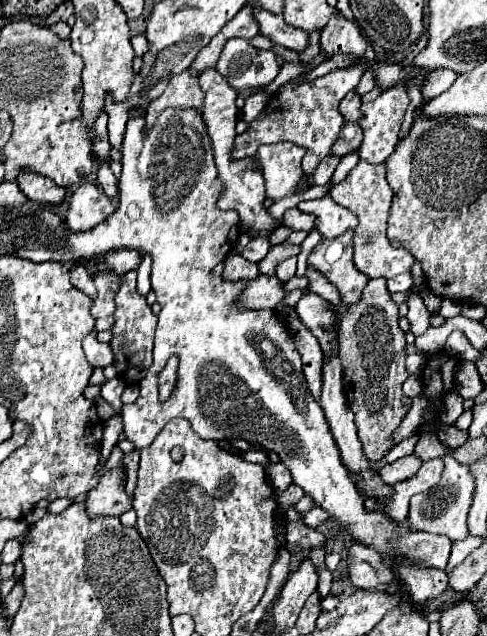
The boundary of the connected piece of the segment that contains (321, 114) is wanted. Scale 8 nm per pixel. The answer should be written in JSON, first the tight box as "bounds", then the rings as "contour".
{"bounds":[233,68,363,178],"contour":[[[341,68],[341,70],[331,70],[327,76],[321,76],[313,82],[305,82],[299,86],[287,84],[285,88],[281,88],[281,92],[273,94],[265,110],[257,116],[257,120],[251,122],[249,130],[235,138],[233,158],[247,158],[247,156],[255,158],[259,144],[275,144],[287,140],[307,148],[307,154],[303,158],[303,170],[311,178],[317,164],[329,154],[329,148],[337,140],[339,128],[343,124],[343,116],[339,114],[337,106],[341,98],[357,86],[361,74],[363,74],[361,68]]]}

